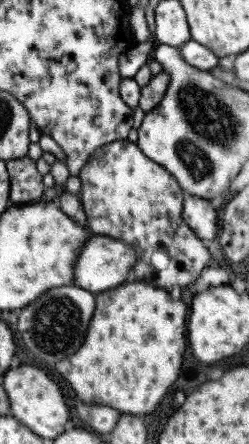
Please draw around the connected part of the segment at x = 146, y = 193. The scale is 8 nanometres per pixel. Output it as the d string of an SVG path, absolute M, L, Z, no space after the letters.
M128 139L116 140L99 146L89 156L77 174L81 187L78 190L87 227L91 234L110 237L127 245L134 250L137 258L133 270L127 274L124 282L152 282L154 286L170 291L172 286L180 286L182 290L187 284L196 280L202 268L210 264L210 253L207 243L200 240L186 226L181 217L183 190L178 186L174 177L159 164L148 160L135 142Z

